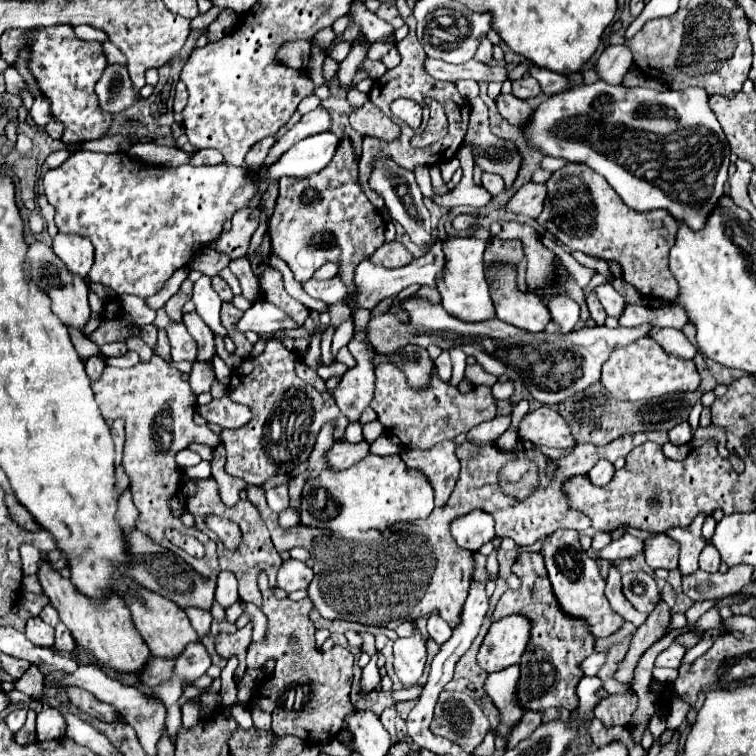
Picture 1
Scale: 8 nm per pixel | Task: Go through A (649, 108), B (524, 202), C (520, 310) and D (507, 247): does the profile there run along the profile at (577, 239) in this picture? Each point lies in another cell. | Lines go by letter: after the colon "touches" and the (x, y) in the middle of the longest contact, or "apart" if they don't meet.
A: touches (619, 195)
B: touches (543, 202)
C: apart
D: apart

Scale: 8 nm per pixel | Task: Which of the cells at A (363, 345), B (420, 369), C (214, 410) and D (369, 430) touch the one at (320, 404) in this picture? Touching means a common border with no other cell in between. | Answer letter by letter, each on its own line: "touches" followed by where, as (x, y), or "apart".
A: touches (335, 402)
B: apart
C: touches (246, 407)
D: apart

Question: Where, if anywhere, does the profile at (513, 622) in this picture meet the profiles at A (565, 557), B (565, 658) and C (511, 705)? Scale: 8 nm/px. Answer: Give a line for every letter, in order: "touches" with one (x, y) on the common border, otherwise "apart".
A: apart
B: touches (530, 629)
C: touches (504, 667)

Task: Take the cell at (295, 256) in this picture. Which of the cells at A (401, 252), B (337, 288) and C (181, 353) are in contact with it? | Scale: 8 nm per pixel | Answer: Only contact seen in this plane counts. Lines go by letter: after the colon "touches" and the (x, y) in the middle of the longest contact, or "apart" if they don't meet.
A: touches (375, 249)
B: touches (343, 282)
C: apart

